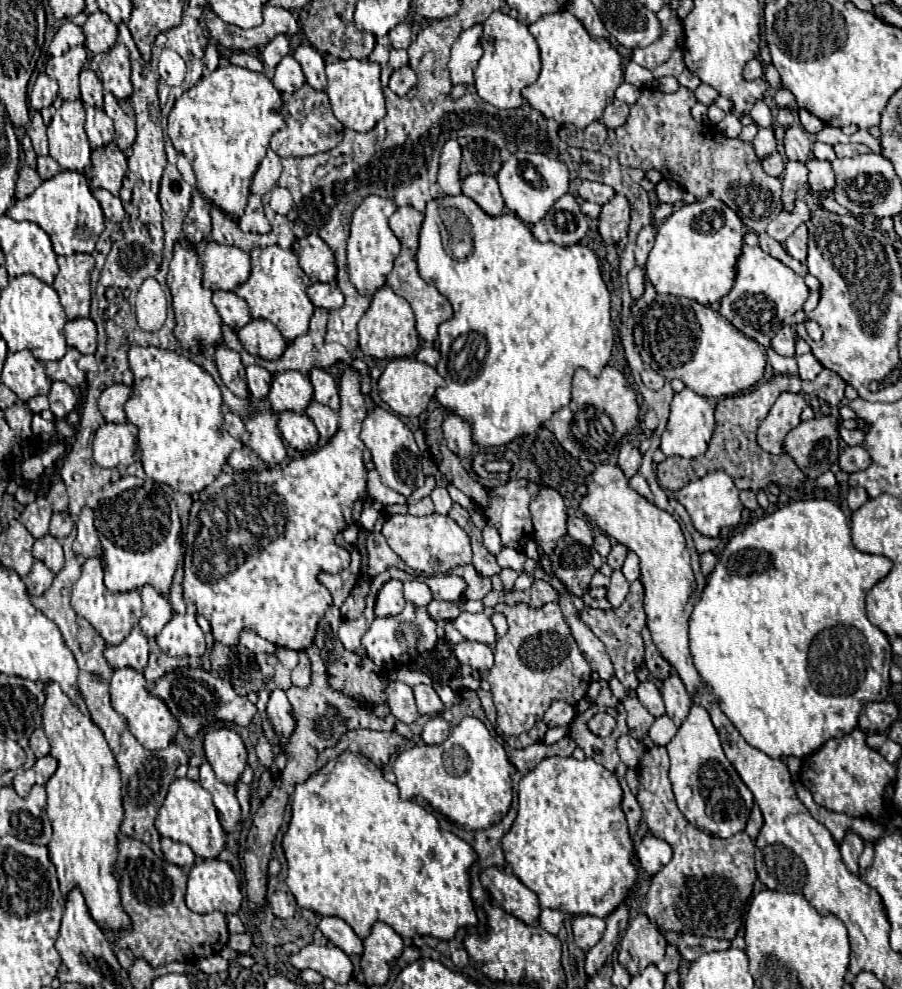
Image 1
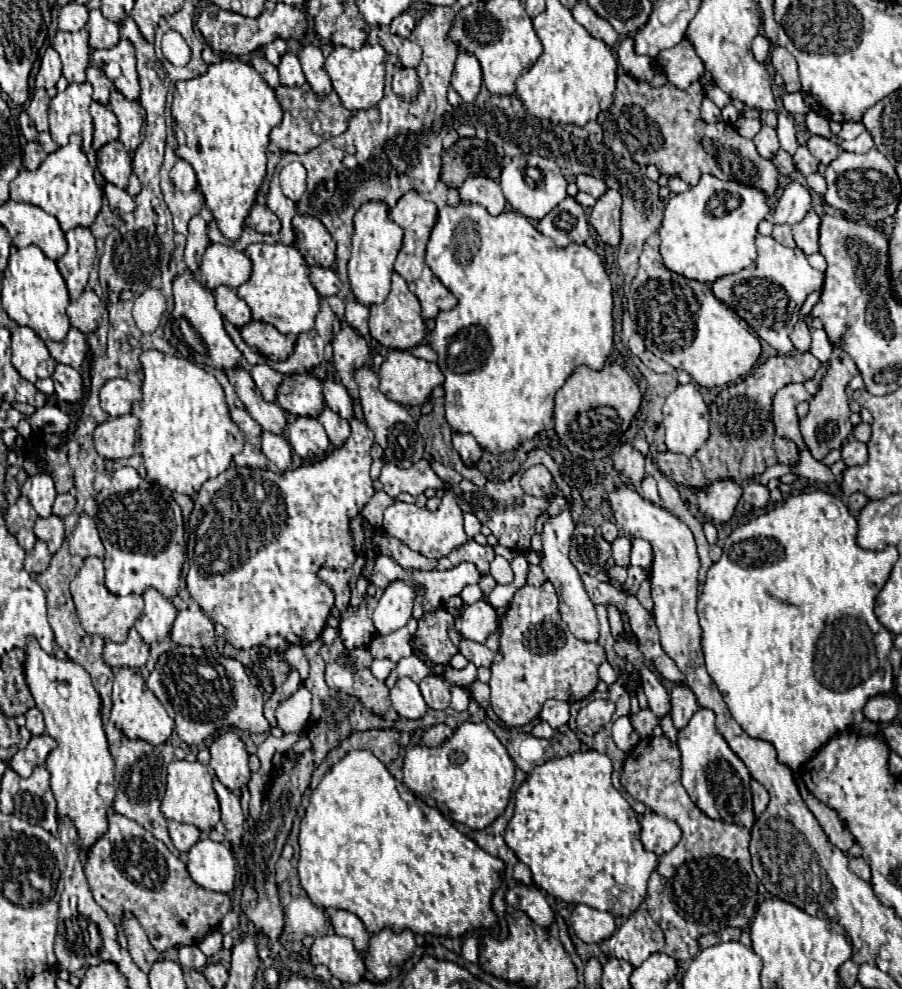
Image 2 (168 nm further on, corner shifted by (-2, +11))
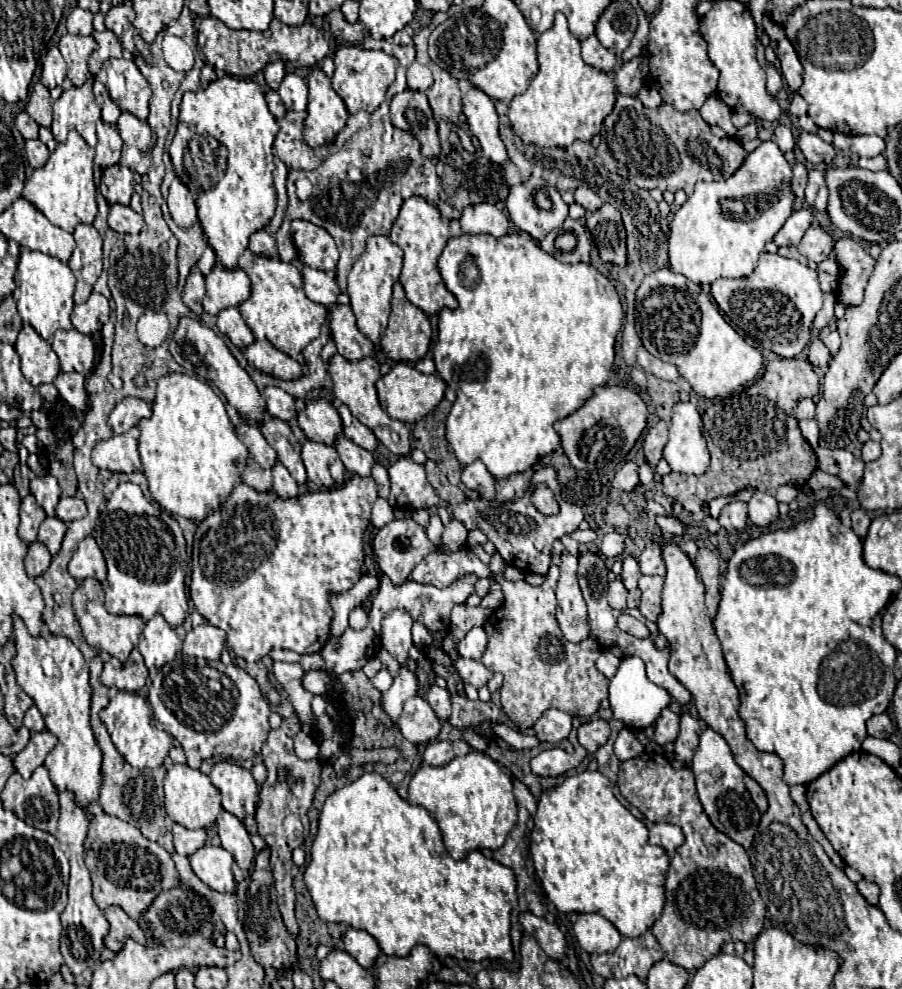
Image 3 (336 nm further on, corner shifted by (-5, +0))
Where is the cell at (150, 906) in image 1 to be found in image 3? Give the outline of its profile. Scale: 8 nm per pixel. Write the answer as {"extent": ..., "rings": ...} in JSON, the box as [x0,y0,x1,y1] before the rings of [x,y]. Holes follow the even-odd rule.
{"extent":[84,812,180,922],"rings":[[[96,812],[92,816],[84,848],[84,862],[94,884],[94,902],[100,910],[108,906],[120,906],[130,918],[140,922],[160,892],[180,886],[172,856],[160,844],[144,838],[138,828],[120,818],[108,816],[106,812]]]}

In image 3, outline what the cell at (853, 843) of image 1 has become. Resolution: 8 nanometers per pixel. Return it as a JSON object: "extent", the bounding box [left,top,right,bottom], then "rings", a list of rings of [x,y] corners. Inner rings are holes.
{"extent":[858,880,880,904],"rings":[[[860,880],[858,884],[858,890],[860,890],[860,894],[870,902],[870,904],[878,904],[878,894],[880,894],[880,890],[878,890],[878,886],[874,884],[874,882],[868,882],[868,880]]]}

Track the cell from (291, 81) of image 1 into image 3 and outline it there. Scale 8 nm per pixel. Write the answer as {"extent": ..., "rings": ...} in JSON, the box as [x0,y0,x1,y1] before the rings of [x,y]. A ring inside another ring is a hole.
{"extent":[278,74,308,110],"rings":[[[286,74],[278,88],[278,94],[288,110],[306,110],[308,86],[298,74]]]}

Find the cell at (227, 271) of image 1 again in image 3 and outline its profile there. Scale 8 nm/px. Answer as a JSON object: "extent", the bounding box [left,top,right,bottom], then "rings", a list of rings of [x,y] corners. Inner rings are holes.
{"extent":[204,262,250,316],"rings":[[[220,262],[206,276],[204,310],[216,316],[228,306],[238,306],[250,296],[250,278],[240,268],[224,268]]]}

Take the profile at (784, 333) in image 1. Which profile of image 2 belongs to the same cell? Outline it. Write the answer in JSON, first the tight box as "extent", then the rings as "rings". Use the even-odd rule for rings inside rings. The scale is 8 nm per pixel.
{"extent":[791,321,811,351],"rings":[[[799,321],[791,333],[791,341],[797,351],[809,351],[811,347],[811,331],[805,321]]]}

